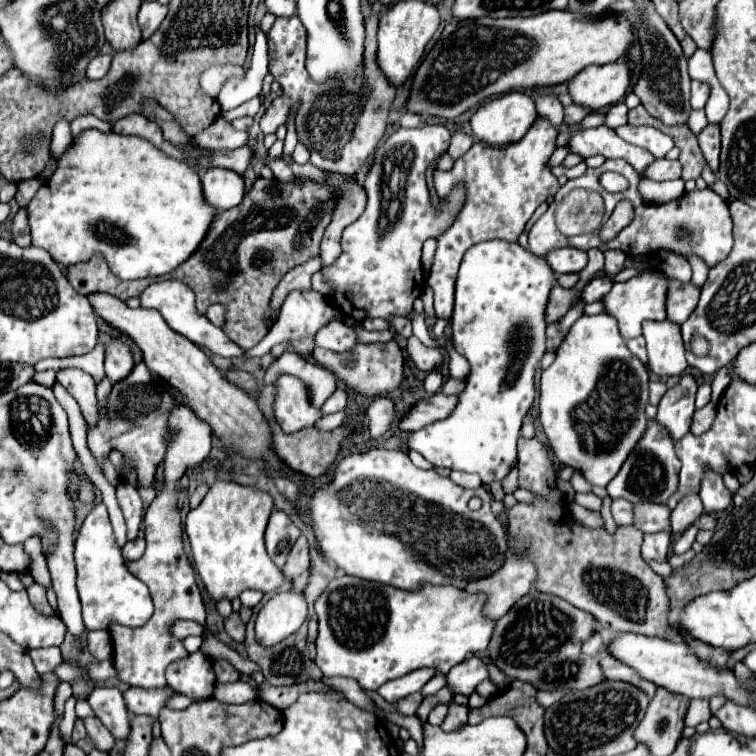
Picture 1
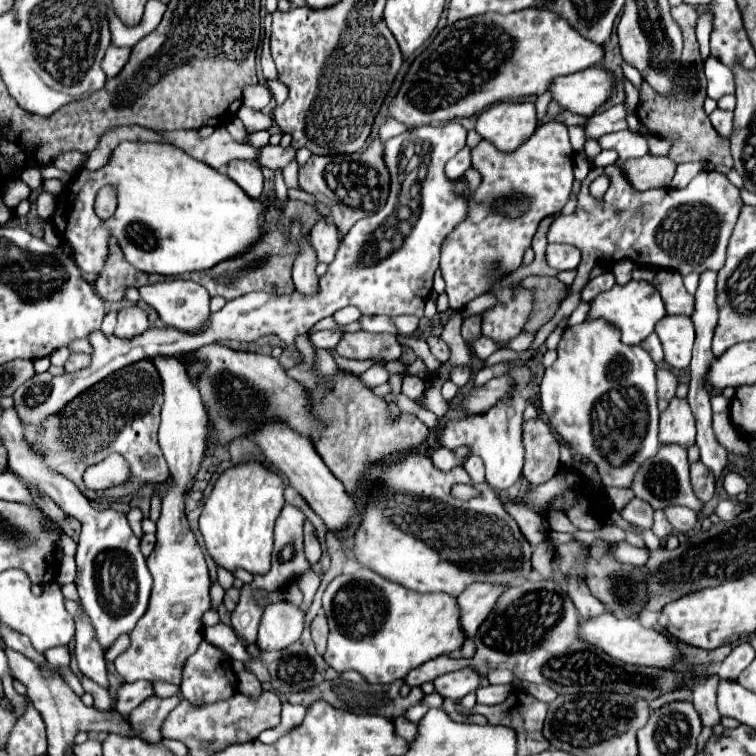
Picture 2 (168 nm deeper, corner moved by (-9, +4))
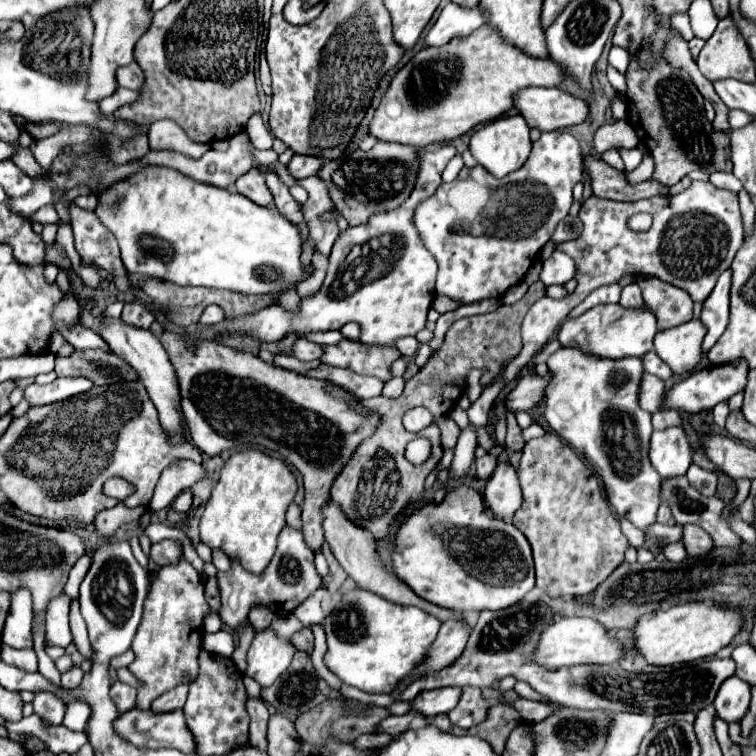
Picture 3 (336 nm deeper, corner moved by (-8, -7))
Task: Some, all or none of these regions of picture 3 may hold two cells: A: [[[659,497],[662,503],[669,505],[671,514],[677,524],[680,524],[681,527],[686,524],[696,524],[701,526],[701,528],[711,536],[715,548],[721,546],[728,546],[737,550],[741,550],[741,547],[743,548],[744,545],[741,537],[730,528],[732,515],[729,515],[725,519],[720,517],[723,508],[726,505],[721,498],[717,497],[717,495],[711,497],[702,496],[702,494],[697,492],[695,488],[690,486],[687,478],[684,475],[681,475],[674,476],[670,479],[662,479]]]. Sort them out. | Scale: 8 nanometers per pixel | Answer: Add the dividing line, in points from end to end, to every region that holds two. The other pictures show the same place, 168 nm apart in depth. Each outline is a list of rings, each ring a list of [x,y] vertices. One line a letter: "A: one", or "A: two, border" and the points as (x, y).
A: one

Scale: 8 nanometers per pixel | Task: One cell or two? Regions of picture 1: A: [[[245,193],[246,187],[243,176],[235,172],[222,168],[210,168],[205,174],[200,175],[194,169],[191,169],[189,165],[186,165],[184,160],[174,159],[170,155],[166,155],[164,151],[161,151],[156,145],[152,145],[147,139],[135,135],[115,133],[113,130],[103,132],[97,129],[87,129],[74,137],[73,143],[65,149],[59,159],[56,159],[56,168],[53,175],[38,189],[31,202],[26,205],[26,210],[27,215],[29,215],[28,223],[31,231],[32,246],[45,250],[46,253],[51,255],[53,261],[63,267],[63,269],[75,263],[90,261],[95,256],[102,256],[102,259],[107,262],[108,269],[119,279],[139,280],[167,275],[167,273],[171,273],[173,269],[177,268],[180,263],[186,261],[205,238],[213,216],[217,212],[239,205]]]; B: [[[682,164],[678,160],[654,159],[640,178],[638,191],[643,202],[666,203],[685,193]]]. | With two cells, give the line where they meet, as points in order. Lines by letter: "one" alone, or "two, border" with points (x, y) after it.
A: two, border (201, 175), (199, 179), (203, 199), (218, 211)
B: two, border (641, 177), (656, 181), (680, 178)

